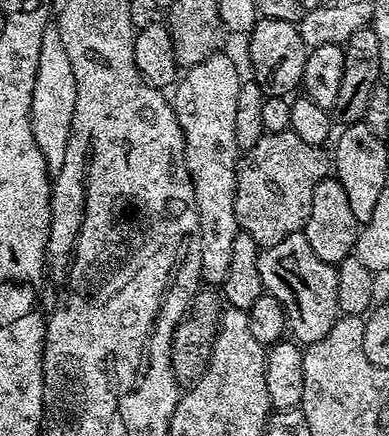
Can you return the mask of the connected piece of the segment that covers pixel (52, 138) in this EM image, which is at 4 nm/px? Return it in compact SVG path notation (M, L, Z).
M48 22L45 33L41 33L41 57L37 61L37 77L33 81L33 105L31 106L31 128L45 157L48 175L61 173L65 153L69 149L69 133L73 125L73 109L77 109L77 80L73 78L73 64L65 53L58 22Z

